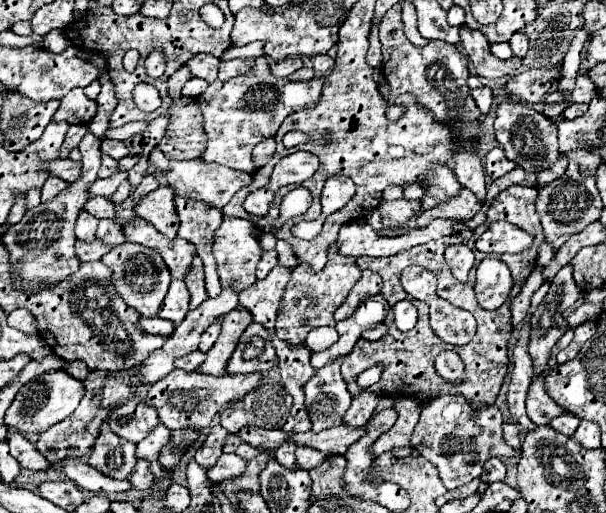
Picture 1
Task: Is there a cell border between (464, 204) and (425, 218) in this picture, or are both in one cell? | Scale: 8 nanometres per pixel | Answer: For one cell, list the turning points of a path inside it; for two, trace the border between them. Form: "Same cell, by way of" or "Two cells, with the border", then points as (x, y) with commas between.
Same cell, by way of (444, 212)

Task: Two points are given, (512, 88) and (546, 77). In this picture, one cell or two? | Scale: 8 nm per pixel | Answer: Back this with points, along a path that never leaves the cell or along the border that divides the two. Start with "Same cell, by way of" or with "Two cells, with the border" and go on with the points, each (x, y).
Same cell, by way of (528, 81)

